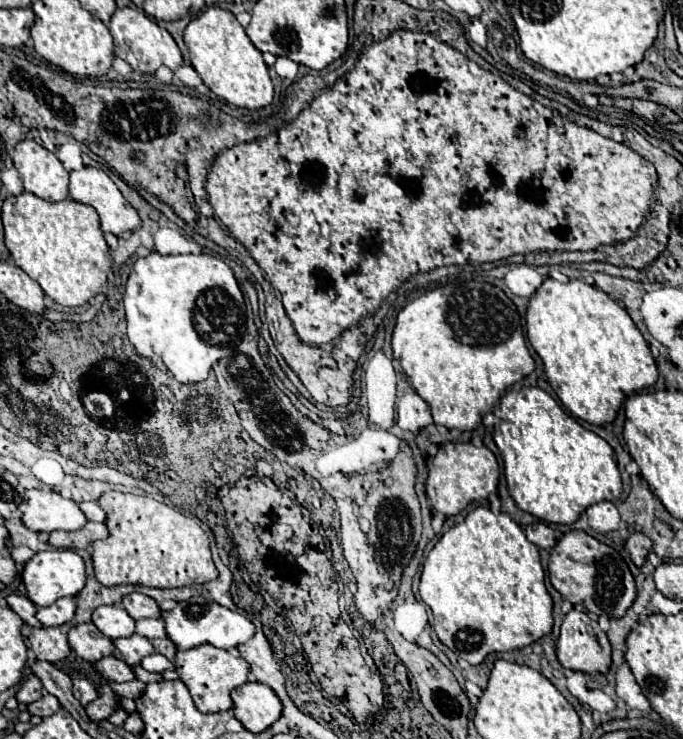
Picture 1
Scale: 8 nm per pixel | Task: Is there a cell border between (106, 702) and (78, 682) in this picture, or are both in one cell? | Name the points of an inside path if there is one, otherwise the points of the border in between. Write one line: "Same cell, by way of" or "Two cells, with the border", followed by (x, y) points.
Two cells, with the border (85, 706), (91, 703), (91, 701), (97, 699), (97, 687)

